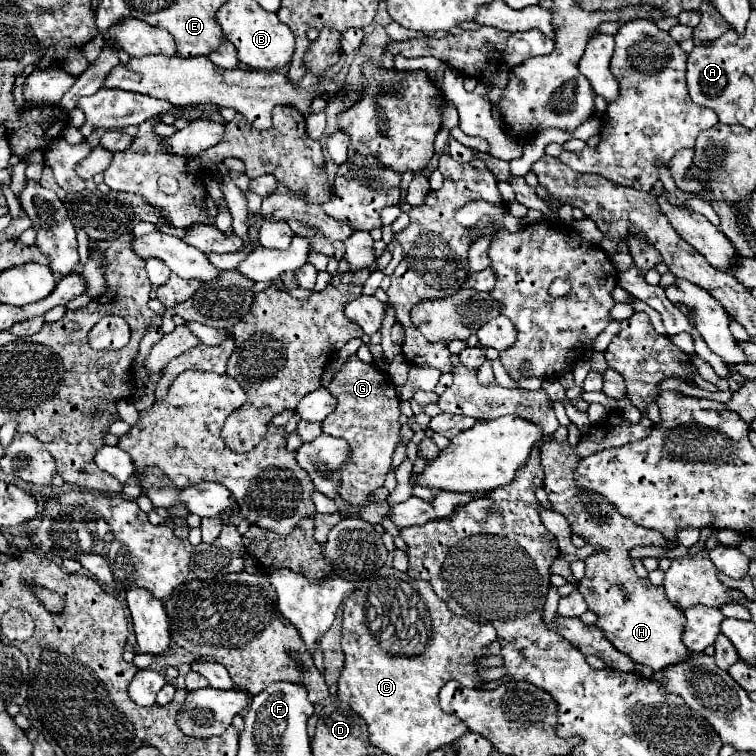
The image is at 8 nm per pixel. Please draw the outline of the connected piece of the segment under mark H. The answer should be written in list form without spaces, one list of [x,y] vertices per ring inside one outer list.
[[[611,411],[607,419],[593,425],[575,447],[569,443],[555,443],[555,439],[545,441],[541,445],[541,467],[545,473],[543,489],[547,491],[551,509],[565,515],[573,533],[581,535],[587,545],[597,545],[601,549],[585,559],[585,579],[577,585],[589,605],[589,611],[597,613],[595,625],[615,649],[629,655],[635,663],[643,663],[653,671],[659,671],[689,655],[687,647],[681,643],[685,615],[677,607],[671,607],[663,587],[653,587],[649,579],[639,579],[635,575],[629,551],[643,545],[671,547],[671,543],[661,533],[635,525],[627,517],[619,515],[615,507],[603,499],[603,495],[595,495],[595,491],[579,491],[575,483],[575,467],[581,459],[609,447],[639,441],[651,433],[651,427],[653,423],[647,413],[643,413],[637,423],[631,423],[619,411]]]

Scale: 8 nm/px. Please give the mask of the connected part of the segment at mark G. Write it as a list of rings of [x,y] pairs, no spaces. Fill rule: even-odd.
[[[351,355],[343,367],[333,375],[327,391],[335,395],[337,407],[327,419],[323,419],[321,429],[327,435],[341,437],[349,443],[349,459],[339,467],[339,495],[353,505],[367,505],[369,493],[383,485],[385,473],[391,467],[391,455],[399,443],[399,395],[395,385],[391,385],[389,375],[379,371],[373,363],[359,361]]]

